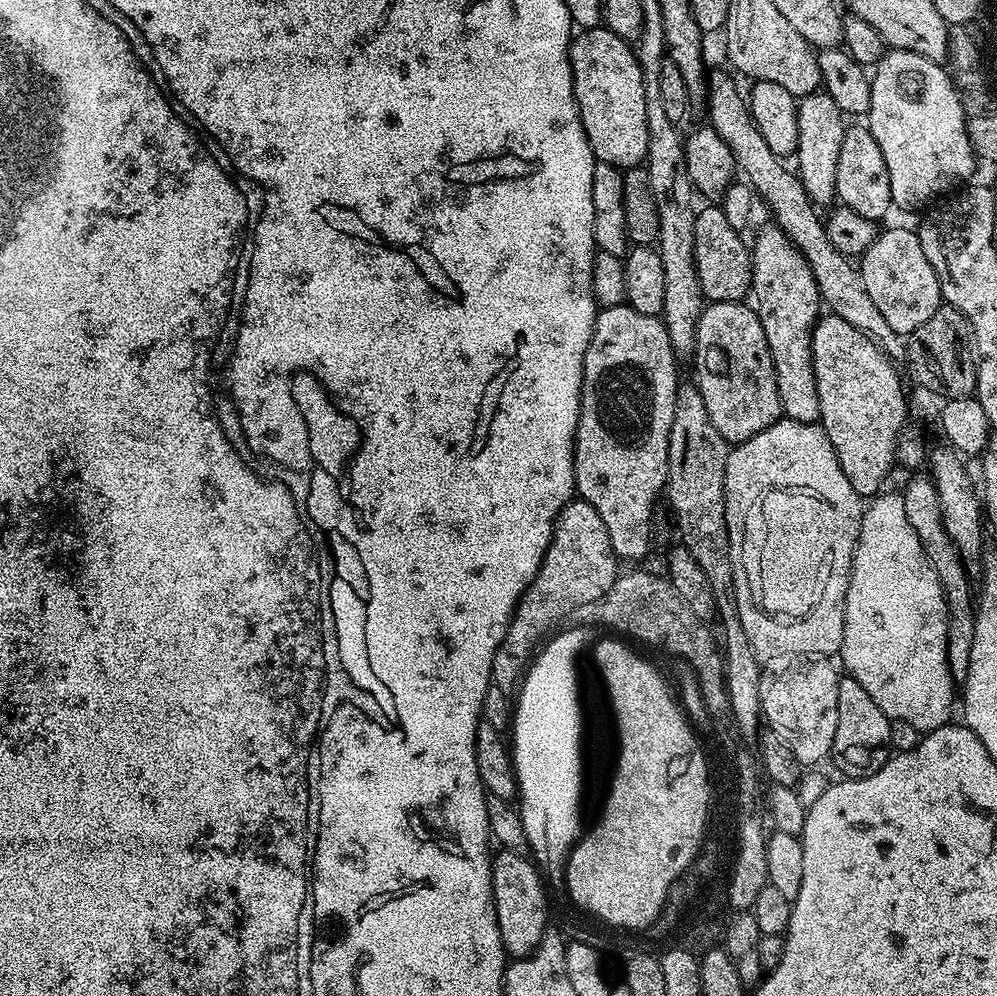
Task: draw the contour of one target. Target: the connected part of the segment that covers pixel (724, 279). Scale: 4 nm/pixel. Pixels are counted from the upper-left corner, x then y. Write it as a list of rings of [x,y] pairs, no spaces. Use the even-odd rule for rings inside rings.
[[[704,206],[696,213],[694,222],[694,266],[698,270],[698,282],[704,291],[705,301],[717,304],[735,304],[743,301],[752,291],[752,253],[744,245],[744,236],[726,222],[726,214],[718,206]]]

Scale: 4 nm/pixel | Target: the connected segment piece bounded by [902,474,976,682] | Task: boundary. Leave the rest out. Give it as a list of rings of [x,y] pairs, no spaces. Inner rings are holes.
[[[916,474],[913,476],[916,477],[905,488],[902,488],[904,505],[906,506],[906,518],[910,522],[910,526],[914,526],[914,534],[918,534],[918,542],[922,542],[922,550],[926,554],[926,558],[930,562],[934,574],[938,576],[938,582],[942,584],[946,606],[948,607],[948,641],[946,642],[948,665],[950,666],[950,674],[953,681],[963,682],[970,666],[970,646],[974,646],[974,622],[976,621],[974,615],[974,588],[973,585],[972,588],[968,585],[970,577],[967,570],[964,569],[964,560],[958,554],[954,542],[950,542],[950,534],[946,534],[946,530],[944,529],[942,506],[938,502],[938,490],[934,486],[931,475]]]

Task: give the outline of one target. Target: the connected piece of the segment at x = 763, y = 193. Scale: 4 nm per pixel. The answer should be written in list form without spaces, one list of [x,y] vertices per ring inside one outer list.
[[[713,71],[708,78],[706,107],[708,107],[708,116],[712,119],[709,120],[710,127],[730,146],[730,152],[734,154],[737,169],[743,175],[744,172],[748,175],[745,176],[747,183],[752,185],[757,197],[762,198],[763,203],[764,200],[768,203],[769,208],[776,215],[775,223],[787,231],[789,238],[792,239],[792,243],[807,258],[808,265],[811,266],[814,278],[818,282],[818,290],[820,291],[823,307],[831,315],[842,318],[842,322],[850,322],[850,326],[854,326],[859,332],[866,334],[866,338],[874,341],[888,355],[889,360],[893,362],[907,361],[908,346],[905,337],[901,333],[895,332],[890,327],[890,322],[886,322],[886,318],[882,318],[882,310],[878,310],[878,306],[874,306],[874,298],[870,298],[870,293],[866,290],[866,282],[862,282],[862,274],[859,267],[832,245],[828,237],[825,221],[822,219],[822,216],[816,213],[819,212],[817,205],[813,204],[812,199],[806,194],[799,175],[791,167],[788,169],[784,165],[787,163],[782,162],[781,157],[776,156],[774,150],[770,150],[770,146],[766,146],[765,140],[762,139],[762,134],[758,134],[758,126],[754,122],[752,111],[748,108],[745,93],[743,91],[740,93],[740,88],[736,85],[737,77],[731,71],[728,72]]]

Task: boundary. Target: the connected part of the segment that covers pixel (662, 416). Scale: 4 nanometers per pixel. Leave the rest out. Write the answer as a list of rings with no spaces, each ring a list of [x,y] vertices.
[[[628,303],[613,308],[600,308],[596,313],[596,325],[584,355],[584,373],[580,387],[580,417],[576,427],[576,445],[574,446],[574,478],[579,499],[590,502],[598,514],[602,514],[602,522],[606,522],[606,534],[610,534],[610,546],[614,546],[617,557],[624,560],[640,560],[652,548],[652,511],[656,508],[656,499],[661,499],[668,483],[668,451],[670,450],[670,426],[674,426],[674,398],[676,397],[676,351],[670,346],[670,334],[666,334],[666,326],[659,316],[638,314]]]

